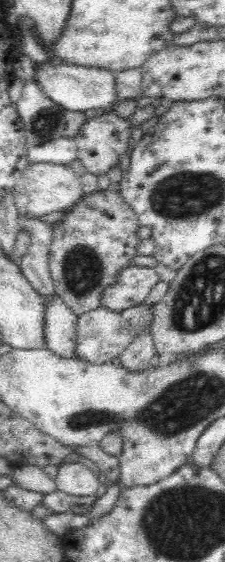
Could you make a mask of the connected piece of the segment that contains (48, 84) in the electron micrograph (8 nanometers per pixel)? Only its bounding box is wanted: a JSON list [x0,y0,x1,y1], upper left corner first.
[35,61,116,111]

